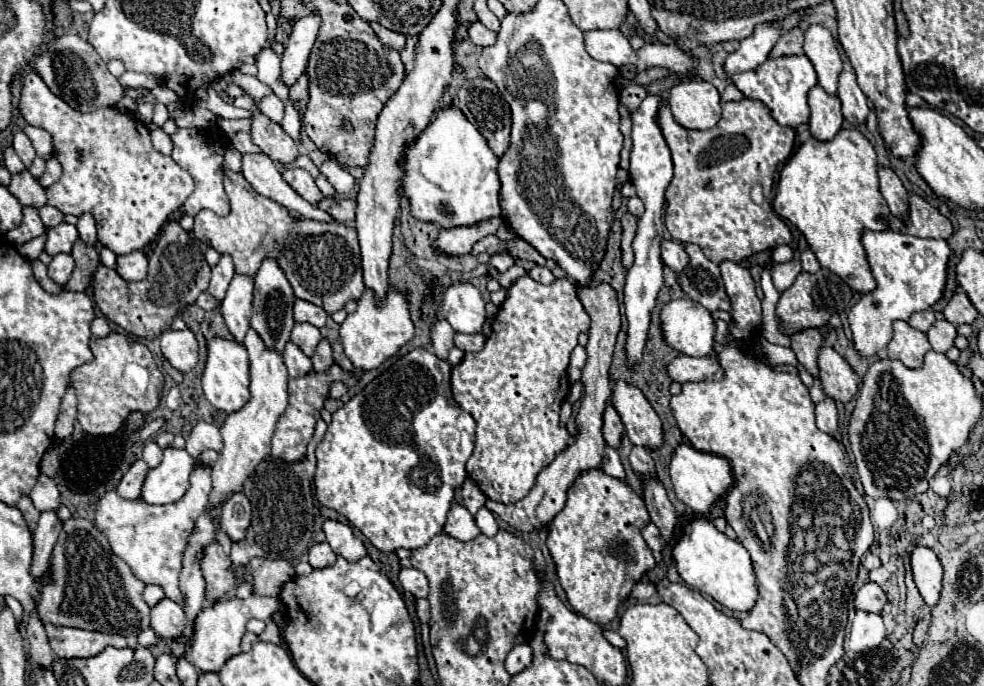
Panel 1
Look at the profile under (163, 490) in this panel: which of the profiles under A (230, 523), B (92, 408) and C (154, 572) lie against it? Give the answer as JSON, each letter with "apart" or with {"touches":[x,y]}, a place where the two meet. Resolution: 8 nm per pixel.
{"A":"apart","B":"apart","C":{"touches":[173,501]}}

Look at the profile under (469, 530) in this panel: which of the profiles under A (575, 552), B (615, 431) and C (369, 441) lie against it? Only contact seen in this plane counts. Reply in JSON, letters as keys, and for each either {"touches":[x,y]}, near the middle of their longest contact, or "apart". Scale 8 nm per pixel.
{"A":"apart","B":"apart","C":{"touches":[445,518]}}

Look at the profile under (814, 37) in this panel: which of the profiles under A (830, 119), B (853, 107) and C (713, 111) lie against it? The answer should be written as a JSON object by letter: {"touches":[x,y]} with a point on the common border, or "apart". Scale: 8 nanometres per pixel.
{"A":{"touches":[824,89]},"B":{"touches":[837,80]},"C":"apart"}

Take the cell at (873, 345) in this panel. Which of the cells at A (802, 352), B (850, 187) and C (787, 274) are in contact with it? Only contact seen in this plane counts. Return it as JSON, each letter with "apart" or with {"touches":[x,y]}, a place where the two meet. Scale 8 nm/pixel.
{"A":"apart","B":{"touches":[867,259]},"C":"apart"}

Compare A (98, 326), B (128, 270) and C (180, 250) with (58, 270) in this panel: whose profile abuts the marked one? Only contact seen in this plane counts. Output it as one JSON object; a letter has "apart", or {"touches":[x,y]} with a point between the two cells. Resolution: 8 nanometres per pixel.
{"A":"apart","B":"apart","C":{"touches":[70,276]}}

